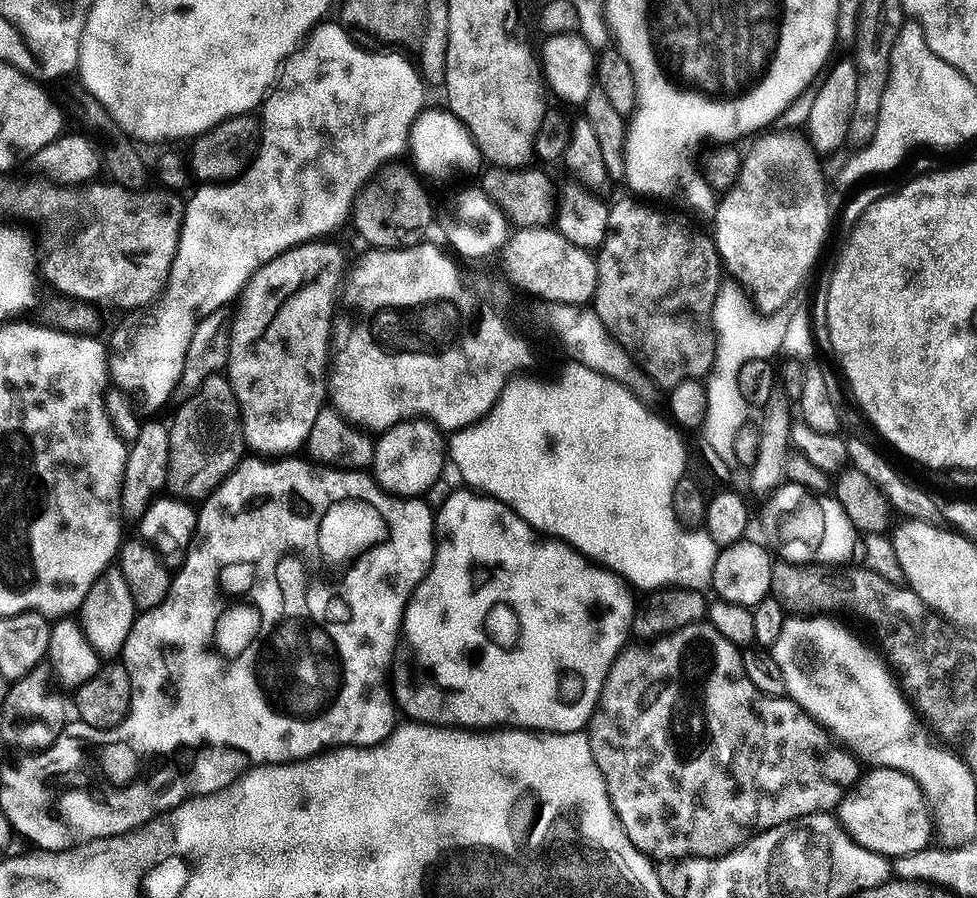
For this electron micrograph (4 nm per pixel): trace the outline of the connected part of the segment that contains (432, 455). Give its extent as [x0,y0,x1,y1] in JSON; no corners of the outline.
[372,418,446,498]

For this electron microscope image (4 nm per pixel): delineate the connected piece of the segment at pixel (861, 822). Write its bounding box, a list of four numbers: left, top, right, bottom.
[838,766,934,858]

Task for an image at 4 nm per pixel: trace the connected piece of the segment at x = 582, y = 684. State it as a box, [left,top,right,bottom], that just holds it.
[390,490,638,734]

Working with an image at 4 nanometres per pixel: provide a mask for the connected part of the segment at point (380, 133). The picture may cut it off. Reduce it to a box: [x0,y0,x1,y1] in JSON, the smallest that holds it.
[108,22,426,408]

